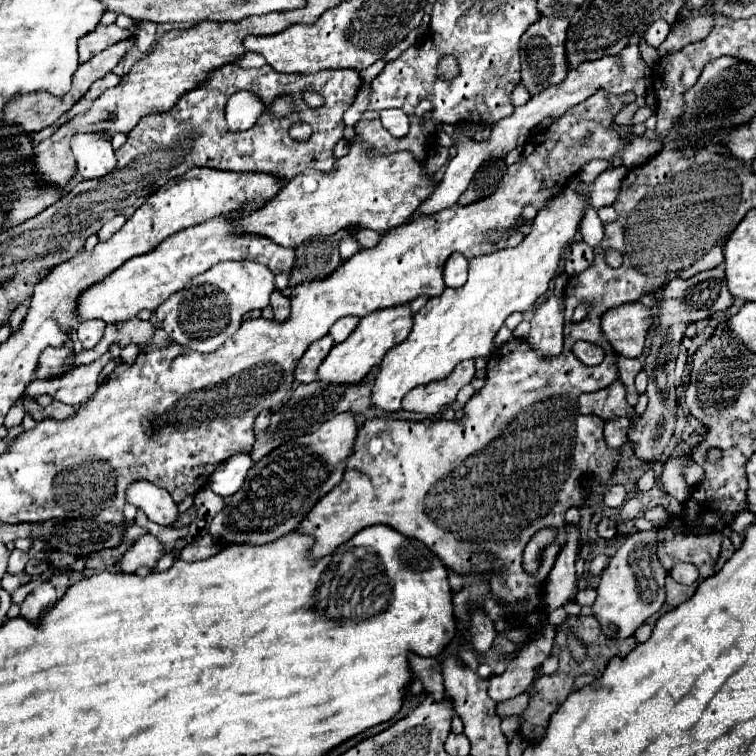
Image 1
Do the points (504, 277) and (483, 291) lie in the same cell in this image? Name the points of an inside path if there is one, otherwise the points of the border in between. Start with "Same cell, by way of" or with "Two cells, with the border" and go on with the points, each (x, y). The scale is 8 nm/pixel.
Same cell, by way of (492, 282)

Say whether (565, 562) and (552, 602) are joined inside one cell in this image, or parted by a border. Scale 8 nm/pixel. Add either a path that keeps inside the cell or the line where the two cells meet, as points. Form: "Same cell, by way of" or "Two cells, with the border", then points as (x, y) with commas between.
Same cell, by way of (556, 581)

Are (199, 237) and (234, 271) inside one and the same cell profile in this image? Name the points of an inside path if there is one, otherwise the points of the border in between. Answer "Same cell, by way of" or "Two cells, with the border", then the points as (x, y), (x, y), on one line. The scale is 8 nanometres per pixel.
Two cells, with the border (157, 307), (170, 298), (172, 294), (185, 288), (192, 278), (203, 274), (218, 262), (244, 260), (259, 262), (270, 268), (275, 275)

